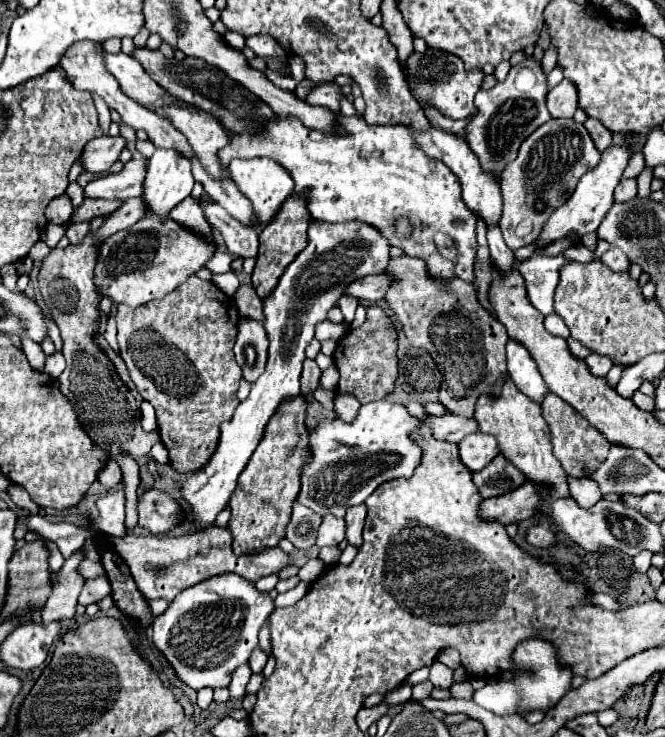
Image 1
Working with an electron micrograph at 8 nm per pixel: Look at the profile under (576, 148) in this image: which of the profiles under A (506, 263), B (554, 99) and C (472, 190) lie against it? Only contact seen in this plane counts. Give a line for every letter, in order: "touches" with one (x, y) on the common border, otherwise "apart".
A: touches (504, 240)
B: touches (561, 117)
C: touches (502, 201)

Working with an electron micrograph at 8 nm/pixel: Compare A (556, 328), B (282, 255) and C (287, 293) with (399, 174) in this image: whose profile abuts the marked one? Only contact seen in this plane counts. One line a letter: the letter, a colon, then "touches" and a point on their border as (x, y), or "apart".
A: apart
B: touches (305, 202)
C: touches (357, 221)

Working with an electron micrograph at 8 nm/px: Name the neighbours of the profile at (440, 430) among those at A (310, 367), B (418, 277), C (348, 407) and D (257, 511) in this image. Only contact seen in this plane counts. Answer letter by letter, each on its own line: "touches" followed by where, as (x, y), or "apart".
A: apart
B: touches (460, 416)
C: apart
D: apart

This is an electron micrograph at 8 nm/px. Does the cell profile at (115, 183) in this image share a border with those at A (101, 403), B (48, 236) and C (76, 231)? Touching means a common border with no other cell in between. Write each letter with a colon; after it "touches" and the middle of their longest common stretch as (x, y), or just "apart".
A: touches (131, 197)
B: apart
C: apart

